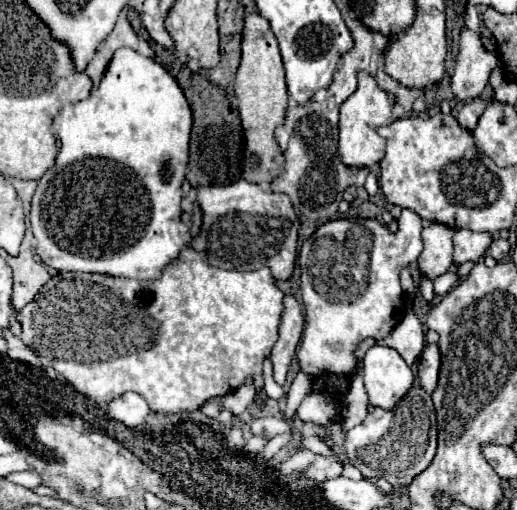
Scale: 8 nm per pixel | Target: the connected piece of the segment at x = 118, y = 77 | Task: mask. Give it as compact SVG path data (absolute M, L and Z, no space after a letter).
M120 48L116 50L110 66L106 68L106 74L100 82L98 88L90 92L90 96L82 102L68 104L64 110L56 116L54 120L54 132L60 140L60 152L56 158L54 168L50 168L40 180L38 188L32 198L32 212L30 212L30 222L32 222L32 232L36 236L36 252L42 258L44 264L54 268L56 272L100 272L100 274L110 274L110 276L124 276L124 278L136 278L136 280L154 280L162 276L162 270L166 264L178 258L180 250L188 246L192 240L190 230L186 224L182 224L180 214L180 202L182 202L182 180L186 176L186 166L188 166L188 140L190 140L192 130L192 111L176 78L170 76L154 58L146 58L130 48Z

